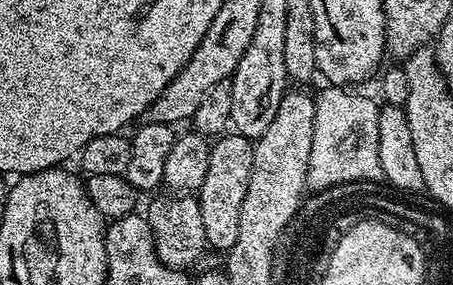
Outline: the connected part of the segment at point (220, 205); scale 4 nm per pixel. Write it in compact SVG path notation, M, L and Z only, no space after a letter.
M224 133L211 143L209 170L205 173L205 181L197 192L197 198L201 205L201 225L205 225L205 241L212 252L231 251L237 241L241 230L241 205L253 173L254 152L254 142L244 135Z

